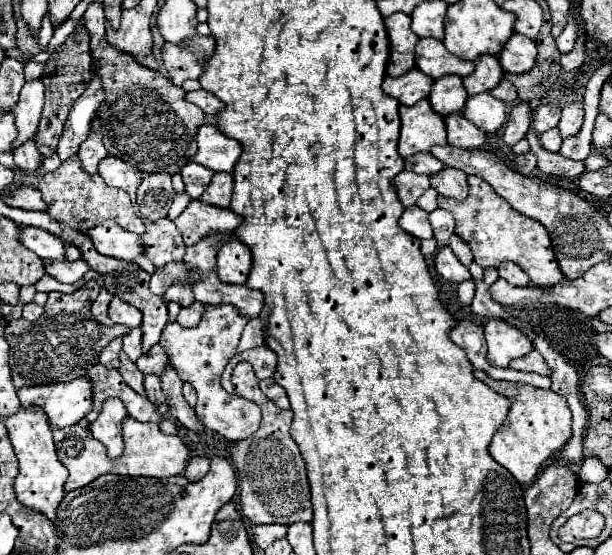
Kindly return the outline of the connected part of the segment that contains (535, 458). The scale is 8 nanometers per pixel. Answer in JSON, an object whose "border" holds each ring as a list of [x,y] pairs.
{"border":[[[474,370],[474,376],[510,400],[510,412],[500,428],[500,436],[494,436],[490,444],[492,458],[498,460],[498,464],[502,464],[520,484],[532,484],[544,462],[572,436],[572,412],[564,396],[528,384],[494,380],[484,370]]]}

